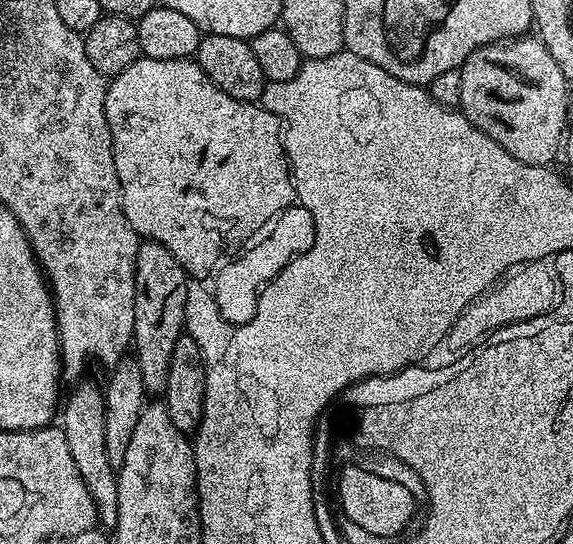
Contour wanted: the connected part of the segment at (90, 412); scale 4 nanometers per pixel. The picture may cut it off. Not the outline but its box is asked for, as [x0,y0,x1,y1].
[59,381,119,528]

